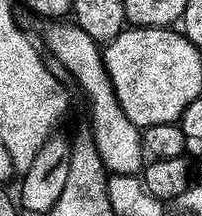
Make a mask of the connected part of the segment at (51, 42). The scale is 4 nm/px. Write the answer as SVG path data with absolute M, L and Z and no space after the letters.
M63 21L54 22L45 33L45 43L52 55L71 73L74 79L85 89L91 109L91 140L97 147L99 158L104 168L116 176L134 176L142 170L145 161L145 150L140 128L132 123L113 91L112 81L104 69L103 54L100 44L78 25Z

